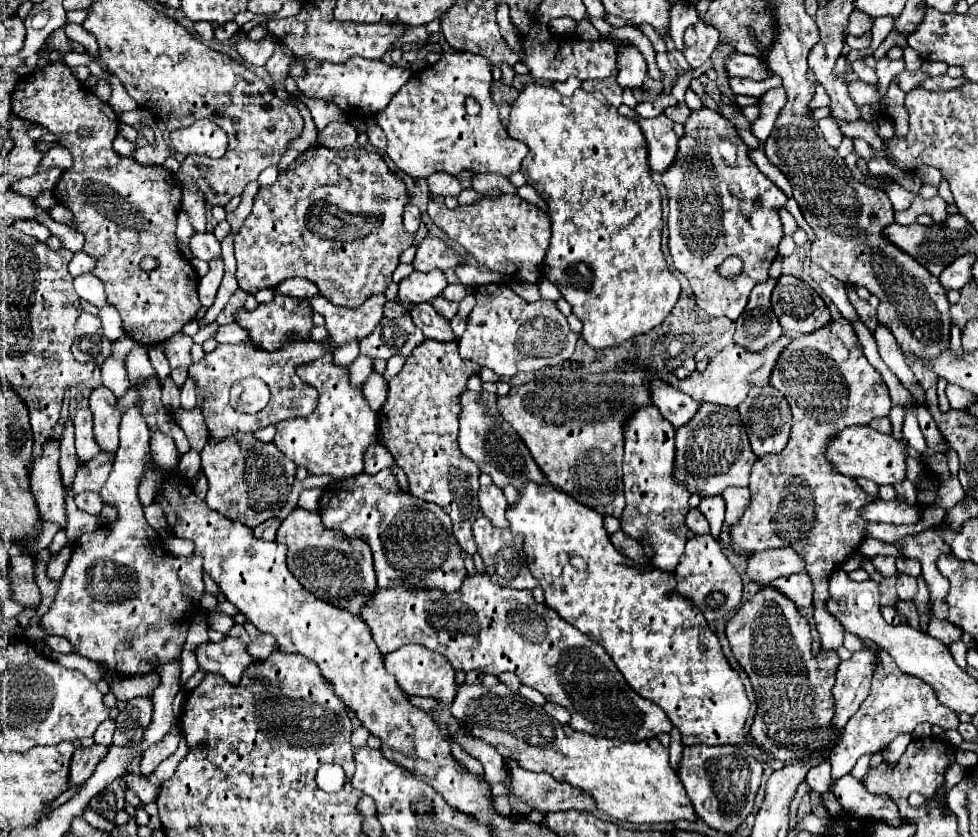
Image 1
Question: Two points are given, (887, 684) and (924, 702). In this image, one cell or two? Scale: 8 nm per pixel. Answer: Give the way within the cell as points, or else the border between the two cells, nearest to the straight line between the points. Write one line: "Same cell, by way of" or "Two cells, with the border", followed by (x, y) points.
Same cell, by way of (912, 710)

